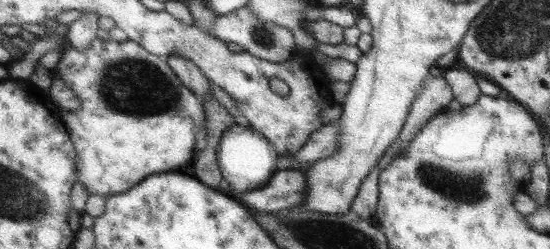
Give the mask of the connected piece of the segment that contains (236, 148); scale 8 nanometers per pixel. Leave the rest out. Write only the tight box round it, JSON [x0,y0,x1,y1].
[217,124,278,196]

